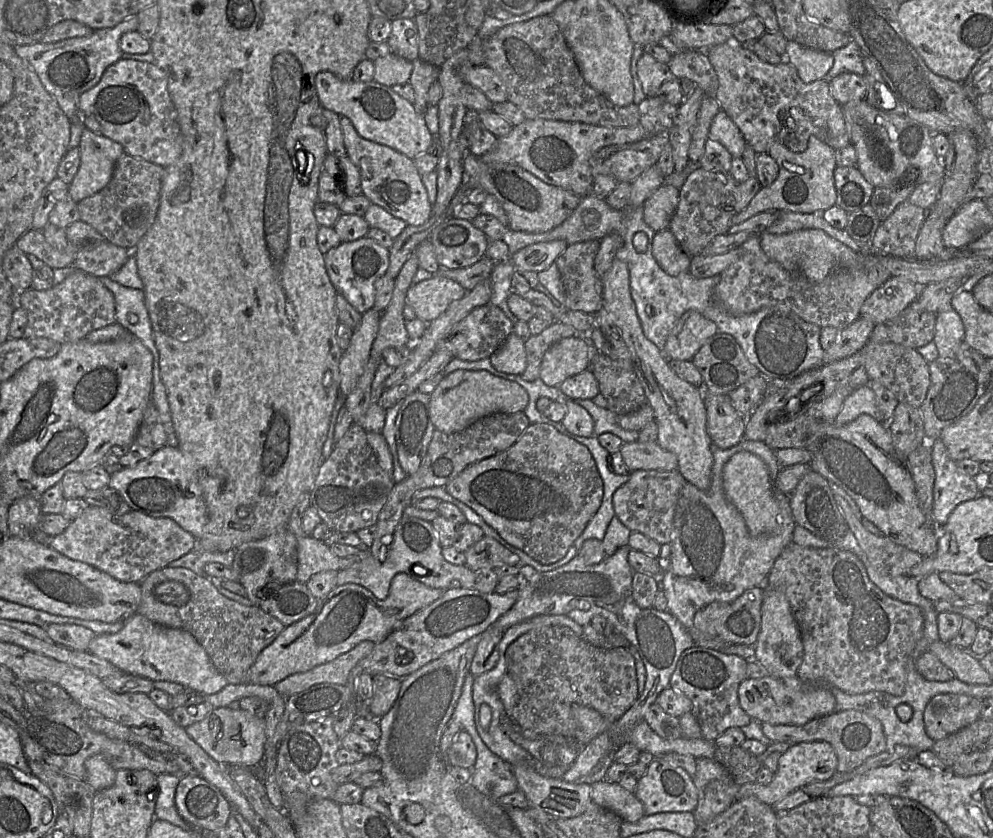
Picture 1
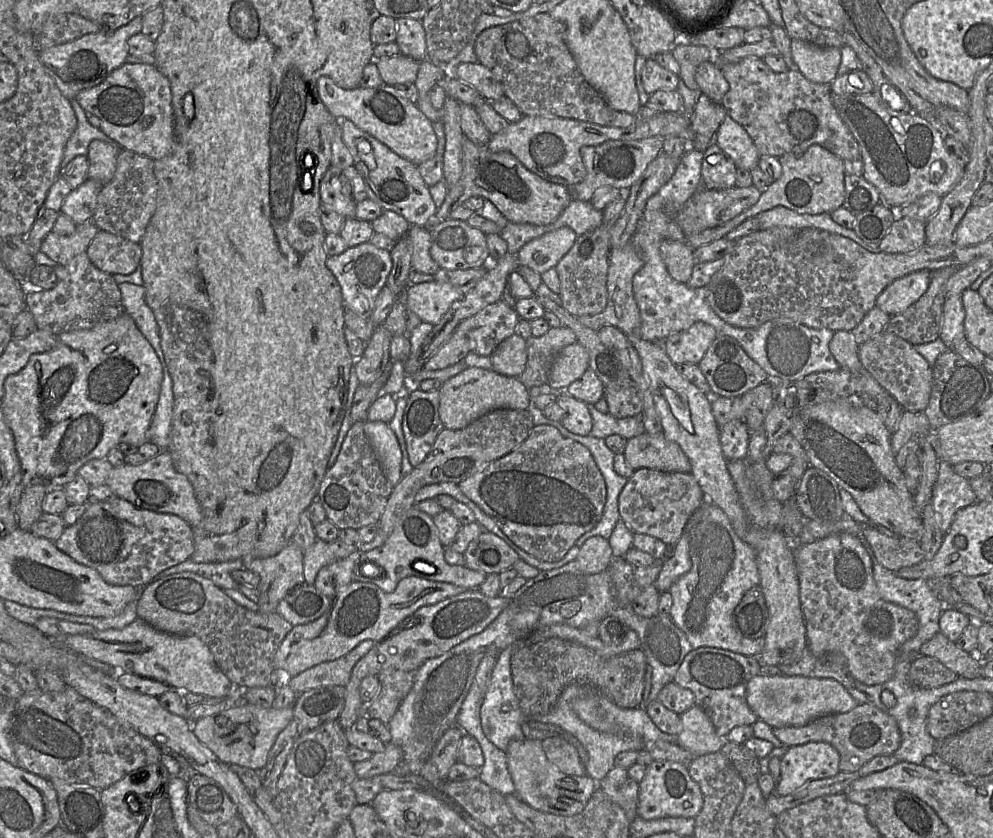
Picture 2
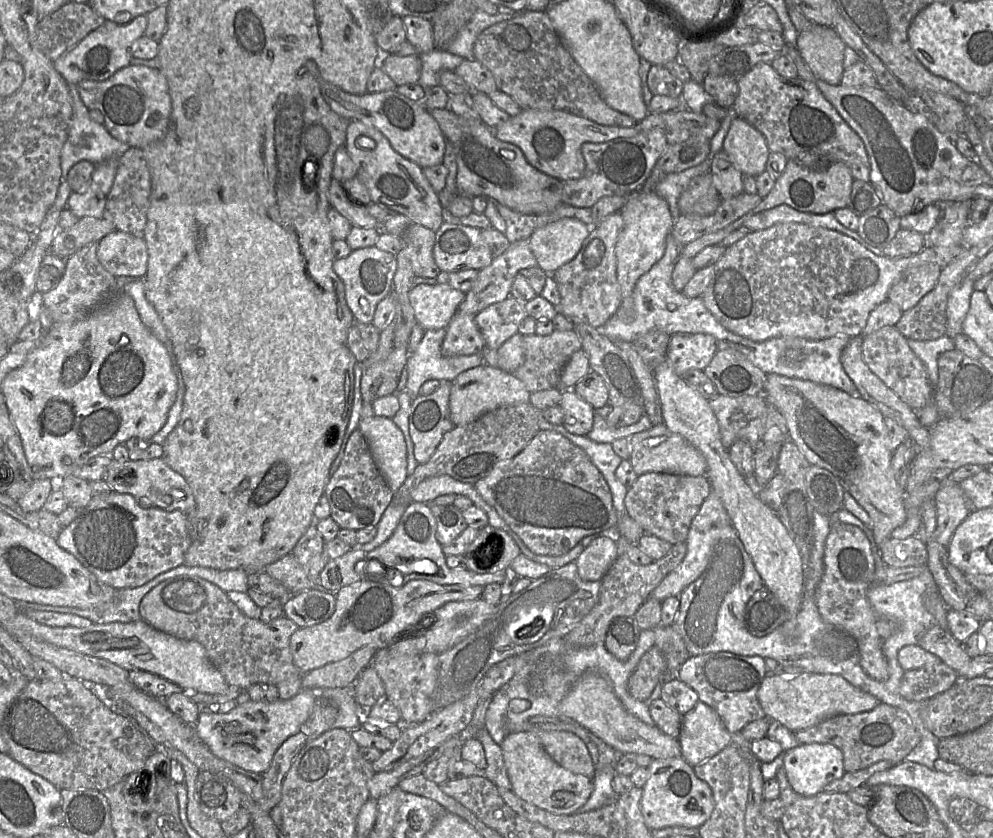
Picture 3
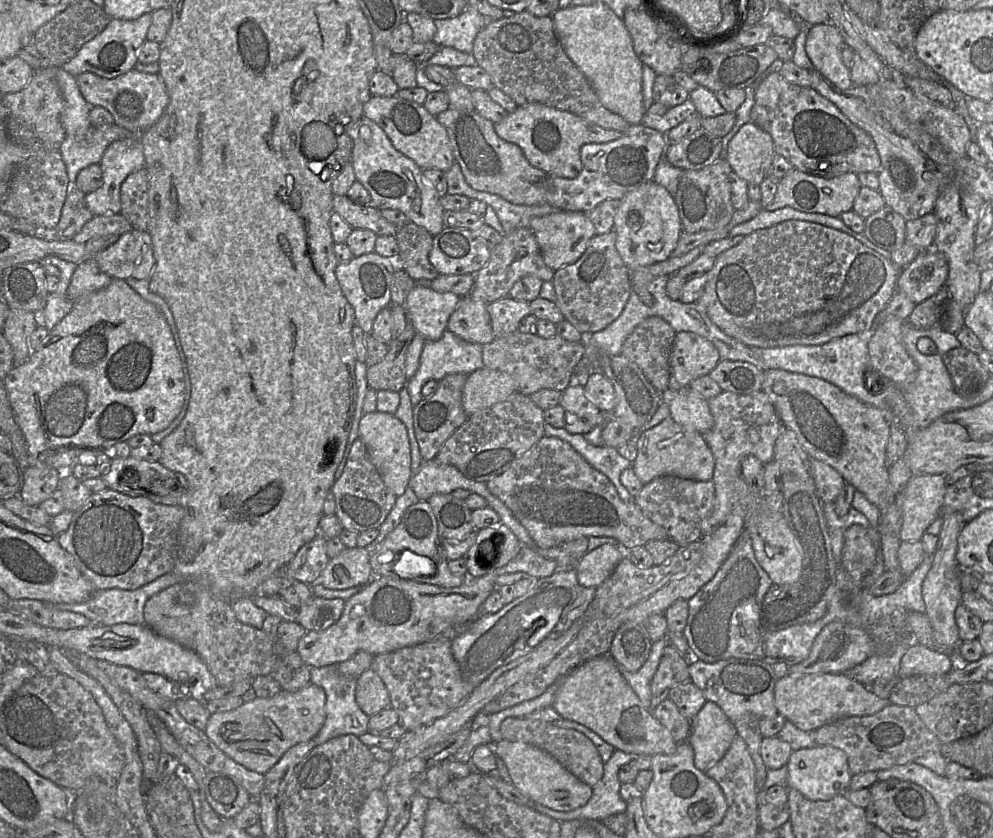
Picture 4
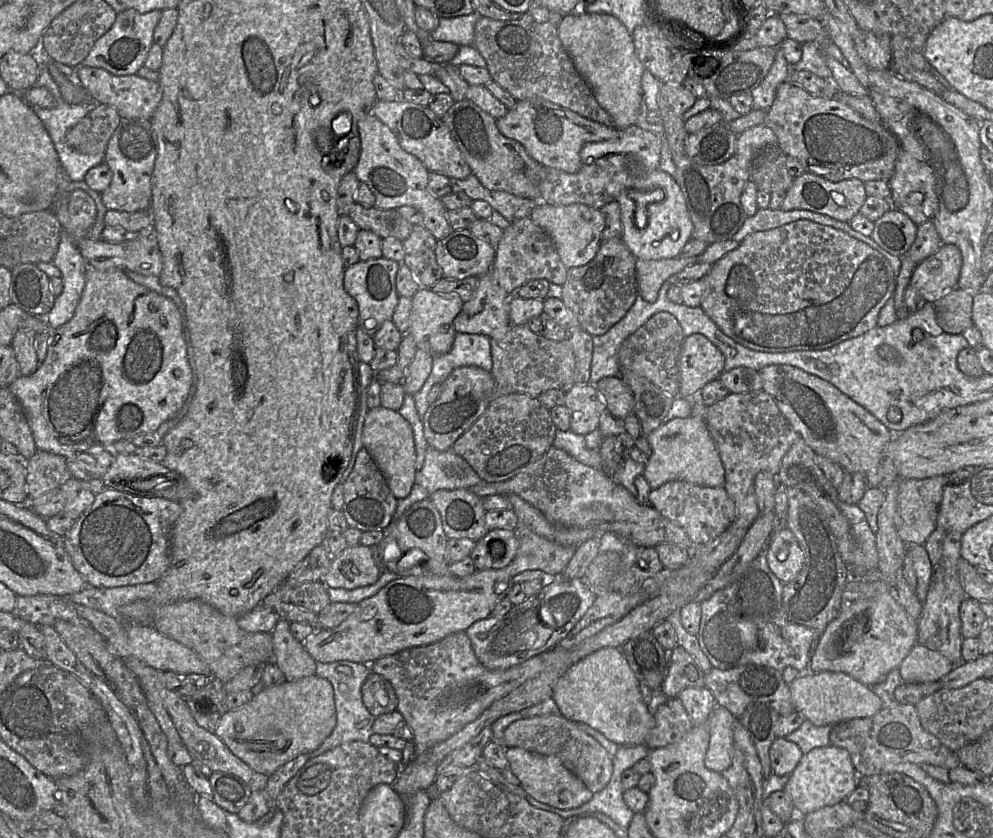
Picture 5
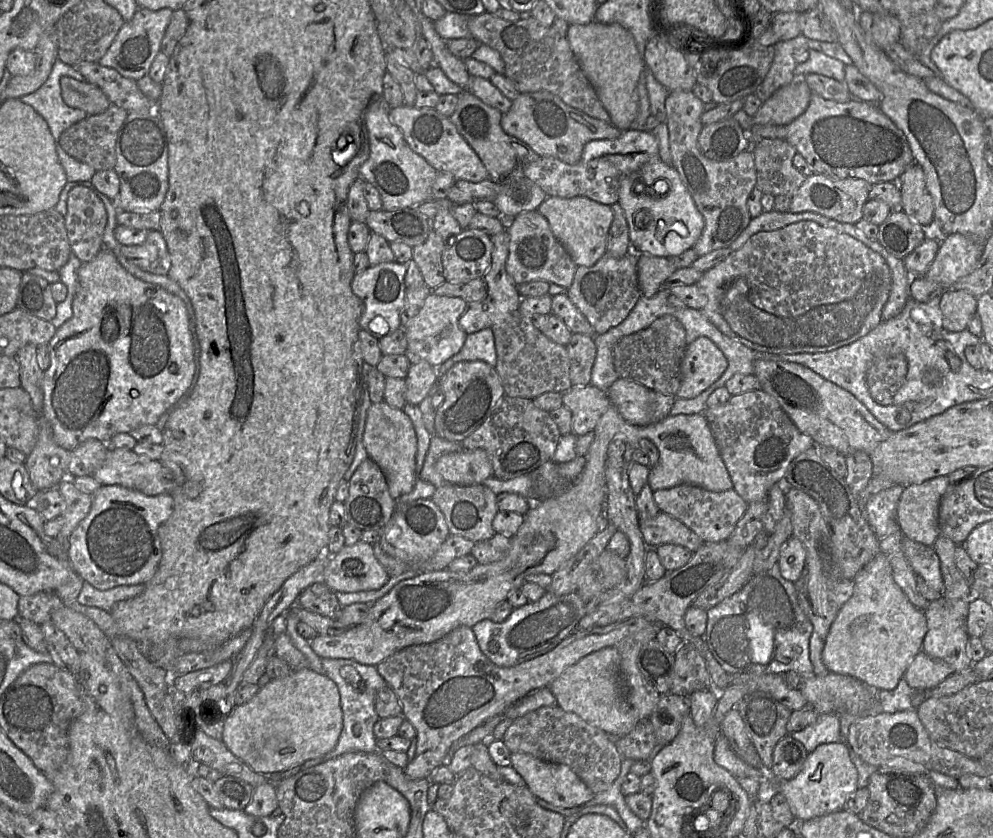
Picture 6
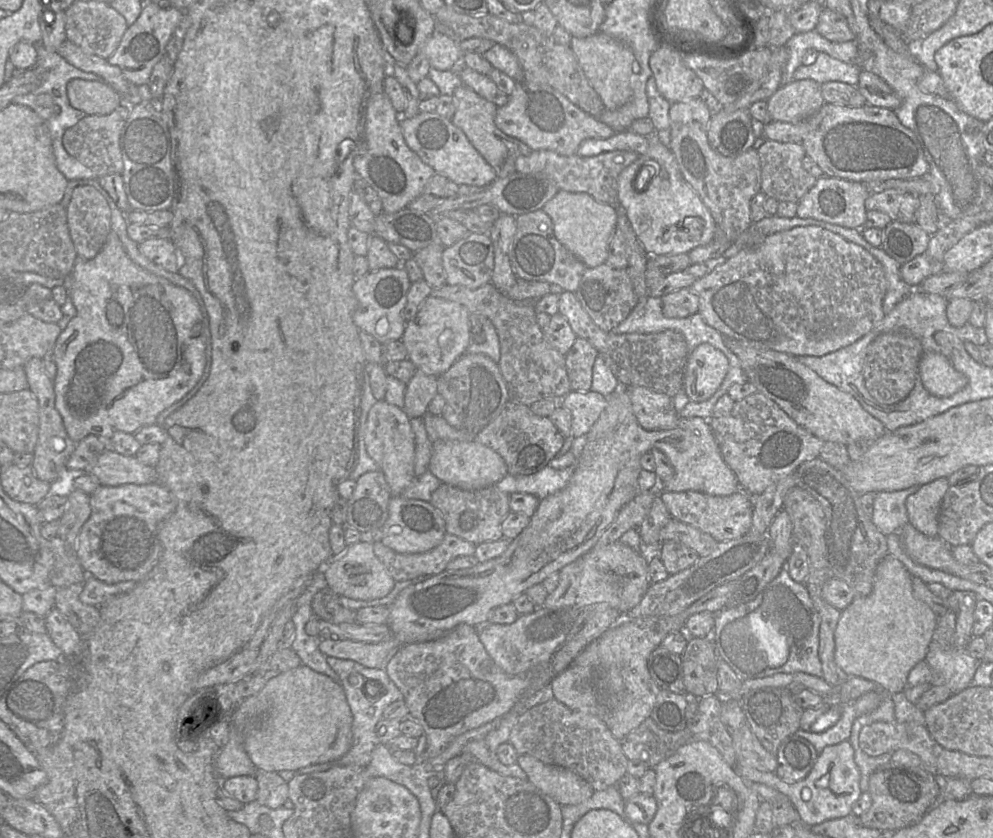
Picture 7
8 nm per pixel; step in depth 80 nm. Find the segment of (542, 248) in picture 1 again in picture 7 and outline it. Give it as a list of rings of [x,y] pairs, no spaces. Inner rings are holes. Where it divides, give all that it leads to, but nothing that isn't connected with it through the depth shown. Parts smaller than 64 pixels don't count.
[[[560,190],[542,210],[553,222],[556,239],[587,268],[594,268],[606,262],[609,243],[617,226],[617,206],[600,203],[586,193]]]

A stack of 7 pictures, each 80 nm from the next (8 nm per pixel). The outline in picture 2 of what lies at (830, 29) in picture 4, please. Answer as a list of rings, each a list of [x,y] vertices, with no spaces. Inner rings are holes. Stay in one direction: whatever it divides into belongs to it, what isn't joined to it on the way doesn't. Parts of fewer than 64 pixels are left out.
[[[802,40],[791,41],[792,60],[801,74],[811,82],[830,84],[841,62],[837,47],[820,47]]]

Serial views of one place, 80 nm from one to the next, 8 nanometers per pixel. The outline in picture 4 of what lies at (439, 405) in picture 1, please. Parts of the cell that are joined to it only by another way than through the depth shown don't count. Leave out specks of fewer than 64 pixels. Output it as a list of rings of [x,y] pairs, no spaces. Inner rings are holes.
[[[483,367],[467,375],[462,390],[462,407],[471,416],[517,392],[518,385],[509,374]]]

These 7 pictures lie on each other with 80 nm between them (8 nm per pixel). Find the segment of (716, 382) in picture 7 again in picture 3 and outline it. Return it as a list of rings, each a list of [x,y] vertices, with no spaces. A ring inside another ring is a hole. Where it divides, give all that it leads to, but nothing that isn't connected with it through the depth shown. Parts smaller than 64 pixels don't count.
[[[675,333],[671,335],[667,359],[671,362],[676,374],[683,376],[683,374],[690,369],[704,370],[711,362],[713,356],[718,349],[717,341],[714,336],[704,333]]]

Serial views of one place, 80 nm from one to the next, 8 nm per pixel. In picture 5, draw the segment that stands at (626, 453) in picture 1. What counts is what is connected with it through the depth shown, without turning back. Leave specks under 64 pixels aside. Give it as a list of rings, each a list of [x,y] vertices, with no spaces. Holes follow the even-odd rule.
[[[677,417],[666,421],[647,435],[652,448],[642,476],[651,489],[669,481],[686,481],[703,487],[723,487],[725,469],[705,420]]]

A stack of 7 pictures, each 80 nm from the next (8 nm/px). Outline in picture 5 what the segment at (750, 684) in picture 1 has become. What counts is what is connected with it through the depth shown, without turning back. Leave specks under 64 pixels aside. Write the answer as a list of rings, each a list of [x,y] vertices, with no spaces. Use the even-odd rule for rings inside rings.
[[[842,672],[801,673],[789,684],[795,711],[816,726],[835,725],[855,718],[870,717],[883,709],[871,687]]]

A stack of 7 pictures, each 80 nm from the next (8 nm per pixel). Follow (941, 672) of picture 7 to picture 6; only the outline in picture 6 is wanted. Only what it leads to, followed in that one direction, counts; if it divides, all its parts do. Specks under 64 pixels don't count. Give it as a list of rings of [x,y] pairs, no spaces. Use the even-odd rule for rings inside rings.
[[[944,597],[933,600],[924,610],[927,632],[922,651],[948,663],[954,672],[973,666],[967,655],[968,634],[965,620],[954,613]]]

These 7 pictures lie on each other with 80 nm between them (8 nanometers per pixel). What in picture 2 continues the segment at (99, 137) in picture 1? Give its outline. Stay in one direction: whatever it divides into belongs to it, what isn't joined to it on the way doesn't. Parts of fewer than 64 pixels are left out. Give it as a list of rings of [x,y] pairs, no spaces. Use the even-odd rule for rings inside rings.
[[[93,140],[89,144],[87,159],[87,179],[93,179],[101,184],[107,184],[116,171],[117,159],[122,150],[114,141]]]

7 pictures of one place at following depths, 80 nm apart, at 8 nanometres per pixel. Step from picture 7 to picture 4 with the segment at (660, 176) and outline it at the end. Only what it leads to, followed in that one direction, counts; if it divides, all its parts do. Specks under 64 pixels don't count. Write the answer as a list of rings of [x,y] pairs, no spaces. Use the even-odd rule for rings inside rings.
[[[653,180],[626,193],[620,199],[613,229],[616,232],[616,249],[630,271],[672,256],[683,230],[674,196]]]

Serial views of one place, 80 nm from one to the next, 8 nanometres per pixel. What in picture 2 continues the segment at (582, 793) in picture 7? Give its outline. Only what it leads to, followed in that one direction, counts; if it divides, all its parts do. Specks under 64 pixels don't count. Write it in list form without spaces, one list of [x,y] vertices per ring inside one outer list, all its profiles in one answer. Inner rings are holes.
[[[533,739],[513,740],[505,751],[508,770],[512,777],[515,794],[535,810],[558,816],[580,813],[596,791],[596,781],[588,776],[568,775],[551,763],[542,747],[542,741]]]

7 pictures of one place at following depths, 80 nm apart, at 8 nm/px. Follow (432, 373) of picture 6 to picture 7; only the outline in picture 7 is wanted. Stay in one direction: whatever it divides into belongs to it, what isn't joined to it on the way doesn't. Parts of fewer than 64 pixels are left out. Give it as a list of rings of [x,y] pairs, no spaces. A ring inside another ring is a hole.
[[[417,369],[407,383],[402,409],[409,419],[422,418],[436,393],[437,377]]]

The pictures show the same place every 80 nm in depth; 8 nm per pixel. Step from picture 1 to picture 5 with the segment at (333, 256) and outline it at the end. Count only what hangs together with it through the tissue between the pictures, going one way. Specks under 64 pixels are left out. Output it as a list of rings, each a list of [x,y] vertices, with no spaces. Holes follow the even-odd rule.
[[[380,257],[359,261],[345,269],[343,284],[346,292],[358,304],[358,327],[371,337],[373,337],[385,321],[392,319],[392,315],[399,302],[399,295],[396,289],[396,276],[399,266],[400,264],[394,260]]]

